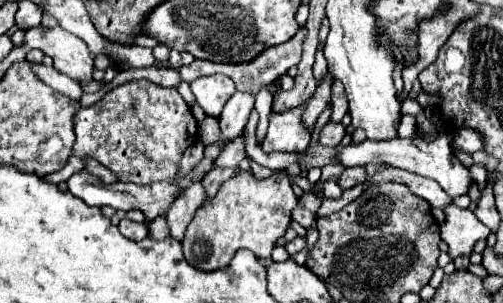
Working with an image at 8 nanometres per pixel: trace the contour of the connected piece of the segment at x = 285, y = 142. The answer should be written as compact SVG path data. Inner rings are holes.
M308 101L288 109L284 113L270 113L270 127L268 135L262 143L264 153L272 151L304 151L310 143L310 129L304 129L302 113L306 109Z

